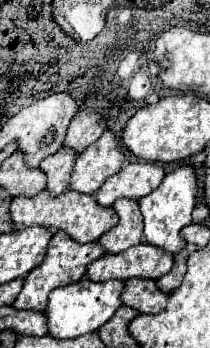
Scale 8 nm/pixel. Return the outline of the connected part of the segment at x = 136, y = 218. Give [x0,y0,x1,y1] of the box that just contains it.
[98,199,142,253]

